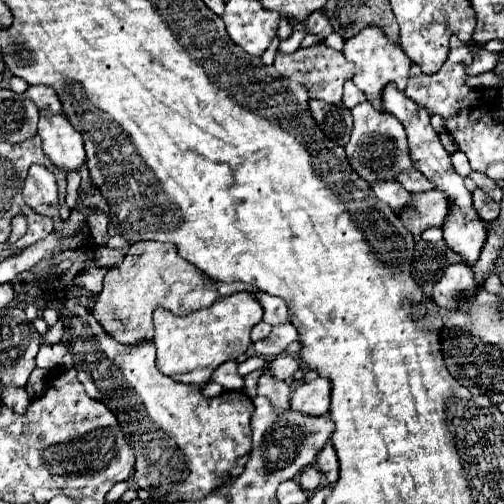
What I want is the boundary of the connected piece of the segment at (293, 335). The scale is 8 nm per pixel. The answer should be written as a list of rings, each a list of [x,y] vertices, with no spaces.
[[[284,323],[284,325],[274,327],[268,337],[256,341],[256,343],[254,343],[254,349],[256,349],[256,353],[262,355],[262,357],[276,357],[276,355],[284,353],[286,347],[288,347],[292,341],[298,341],[298,331],[294,329],[292,323]]]

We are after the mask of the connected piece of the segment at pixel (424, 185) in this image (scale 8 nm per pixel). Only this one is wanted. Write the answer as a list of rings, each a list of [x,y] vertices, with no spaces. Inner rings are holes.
[[[414,167],[408,169],[408,173],[400,173],[400,177],[396,177],[396,181],[408,191],[408,193],[422,193],[422,191],[430,191],[434,189],[432,183]]]

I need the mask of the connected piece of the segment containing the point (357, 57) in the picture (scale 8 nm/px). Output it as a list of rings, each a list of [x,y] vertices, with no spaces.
[[[366,27],[362,29],[356,37],[348,39],[344,43],[344,55],[348,61],[352,61],[356,65],[356,73],[352,77],[352,81],[366,93],[366,99],[378,109],[378,111],[386,111],[382,107],[382,91],[388,83],[394,83],[400,91],[406,89],[406,81],[408,81],[408,71],[410,71],[410,59],[406,57],[406,53],[400,49],[400,45],[394,45],[380,27]]]

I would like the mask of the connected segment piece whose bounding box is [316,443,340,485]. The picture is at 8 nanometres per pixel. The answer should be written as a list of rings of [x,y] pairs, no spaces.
[[[328,443],[320,453],[318,453],[318,459],[316,459],[316,463],[318,463],[318,469],[324,473],[324,477],[328,479],[328,483],[336,483],[338,481],[338,457],[336,457],[336,451],[334,451],[334,447]]]

